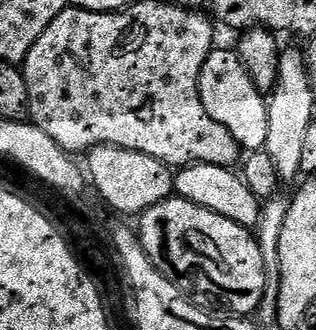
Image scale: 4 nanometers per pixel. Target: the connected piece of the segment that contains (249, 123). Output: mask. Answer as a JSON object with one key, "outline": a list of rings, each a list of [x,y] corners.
{"outline":[[[213,49],[206,57],[206,65],[202,65],[200,74],[200,100],[208,116],[218,121],[241,149],[248,153],[264,150],[268,104],[254,81],[250,81],[250,73],[246,73],[235,50]]]}

